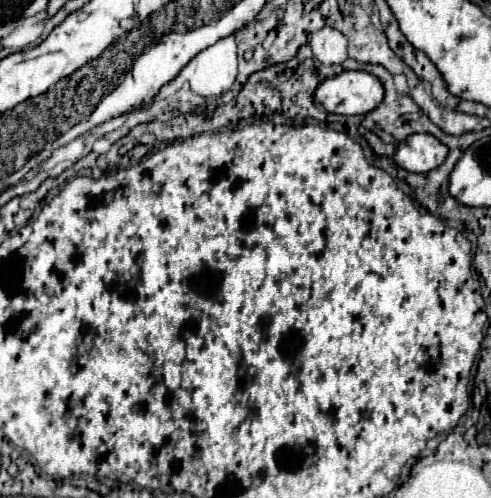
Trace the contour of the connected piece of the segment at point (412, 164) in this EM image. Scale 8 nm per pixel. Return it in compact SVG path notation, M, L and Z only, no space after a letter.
M415 133L399 145L393 159L407 171L429 173L447 159L447 145L439 143L439 139L429 133Z

